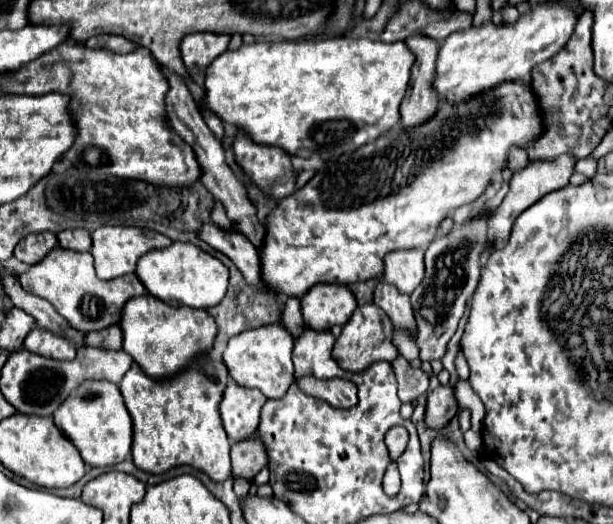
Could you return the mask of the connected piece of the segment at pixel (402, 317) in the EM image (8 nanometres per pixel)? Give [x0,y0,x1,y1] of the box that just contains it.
[373,282,415,330]

